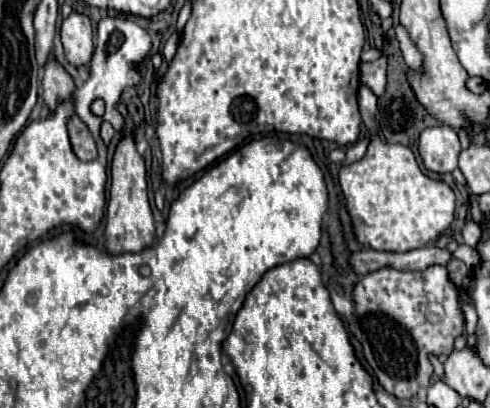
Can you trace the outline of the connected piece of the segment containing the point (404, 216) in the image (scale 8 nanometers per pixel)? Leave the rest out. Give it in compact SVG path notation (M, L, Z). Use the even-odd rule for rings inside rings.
M364 83L358 91L358 105L370 135L368 153L362 161L344 165L338 177L342 193L348 201L348 213L354 223L356 239L376 251L396 253L434 243L454 221L456 195L452 187L440 179L424 175L410 147L380 141L374 127L374 115L370 115L370 109L376 109L376 95Z

